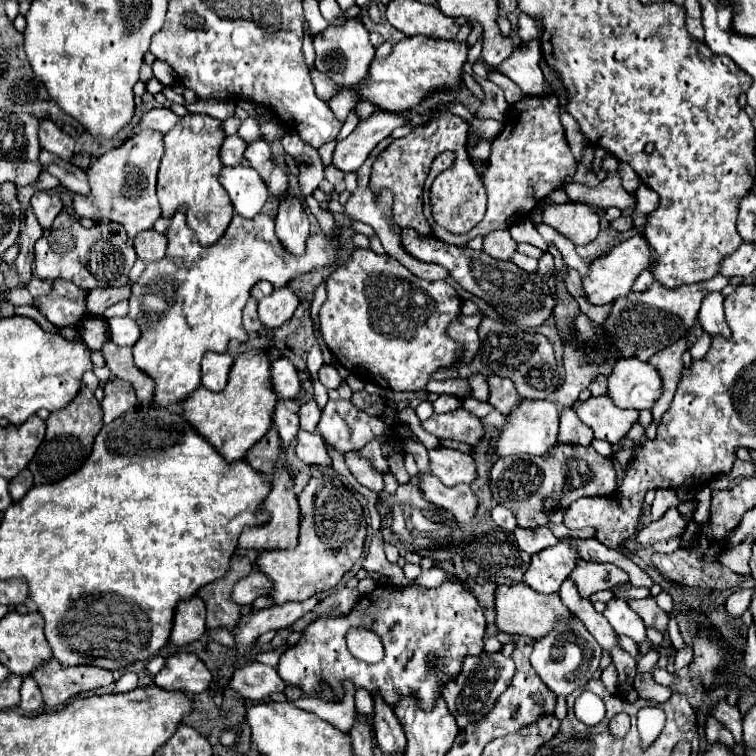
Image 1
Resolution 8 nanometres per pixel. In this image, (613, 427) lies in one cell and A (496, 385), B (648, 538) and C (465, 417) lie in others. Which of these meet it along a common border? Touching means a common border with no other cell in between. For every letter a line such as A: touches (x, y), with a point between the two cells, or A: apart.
A: apart
B: apart
C: apart

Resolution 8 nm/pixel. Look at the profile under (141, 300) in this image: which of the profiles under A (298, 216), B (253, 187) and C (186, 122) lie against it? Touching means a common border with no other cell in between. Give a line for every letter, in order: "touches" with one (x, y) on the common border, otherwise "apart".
A: touches (284, 245)
B: touches (247, 217)
C: touches (197, 234)

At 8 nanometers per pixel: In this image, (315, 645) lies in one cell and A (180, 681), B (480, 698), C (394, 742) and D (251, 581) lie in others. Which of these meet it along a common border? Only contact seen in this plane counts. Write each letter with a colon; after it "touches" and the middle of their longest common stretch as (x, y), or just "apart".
A: apart
B: touches (460, 671)
C: touches (383, 701)
D: apart

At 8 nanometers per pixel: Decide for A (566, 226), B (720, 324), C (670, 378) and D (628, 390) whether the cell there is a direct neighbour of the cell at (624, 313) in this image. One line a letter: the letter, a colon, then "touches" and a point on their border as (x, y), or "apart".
A: apart
B: touches (704, 299)
C: touches (667, 346)
D: touches (636, 357)

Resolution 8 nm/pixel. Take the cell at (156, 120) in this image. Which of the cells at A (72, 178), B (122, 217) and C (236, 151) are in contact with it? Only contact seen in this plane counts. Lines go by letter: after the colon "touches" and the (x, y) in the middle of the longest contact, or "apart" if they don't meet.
A: apart
B: touches (144, 129)
C: apart

